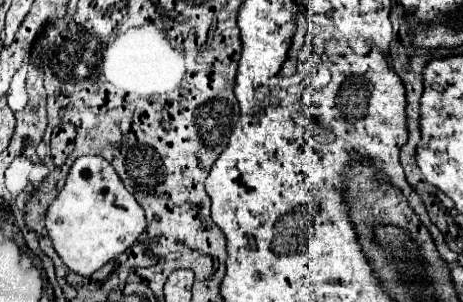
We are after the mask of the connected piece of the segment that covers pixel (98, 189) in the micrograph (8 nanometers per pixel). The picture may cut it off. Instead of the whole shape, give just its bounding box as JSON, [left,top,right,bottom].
[46,155,146,277]

